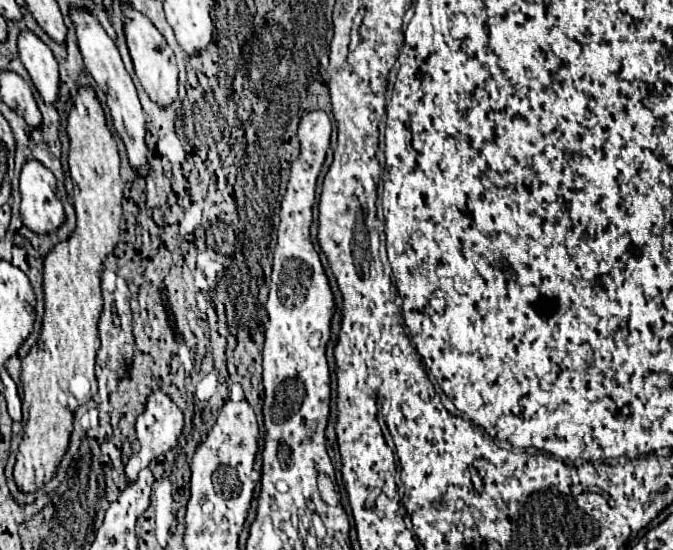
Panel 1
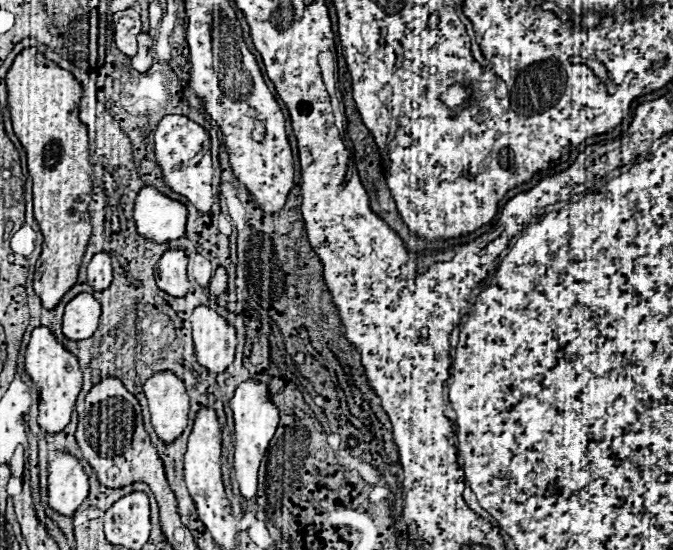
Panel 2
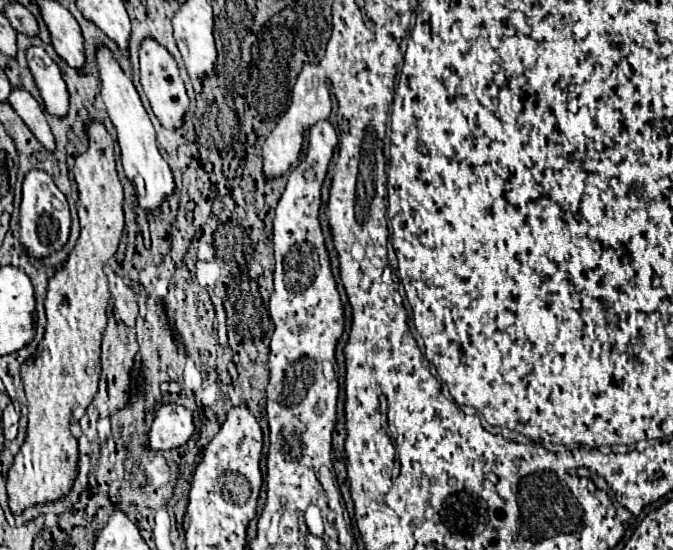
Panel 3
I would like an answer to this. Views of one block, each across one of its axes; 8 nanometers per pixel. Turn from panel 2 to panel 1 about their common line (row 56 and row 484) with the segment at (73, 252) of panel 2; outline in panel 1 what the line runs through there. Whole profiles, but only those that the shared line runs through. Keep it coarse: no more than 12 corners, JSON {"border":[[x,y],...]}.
{"border":[[92,88],[68,116],[76,230],[44,260],[42,346],[22,360],[22,492],[56,476],[96,384],[100,272],[120,158]]}

